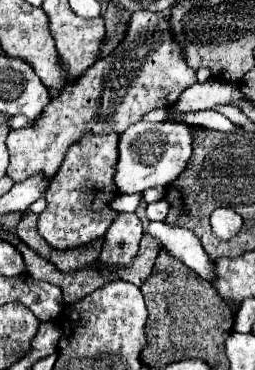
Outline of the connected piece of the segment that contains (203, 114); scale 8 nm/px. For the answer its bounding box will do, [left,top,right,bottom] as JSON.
[170,107,239,133]

